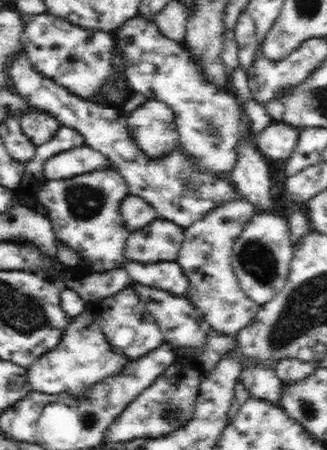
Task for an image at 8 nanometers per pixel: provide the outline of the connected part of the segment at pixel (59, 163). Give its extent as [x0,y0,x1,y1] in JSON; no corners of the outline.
[40,145,113,181]

